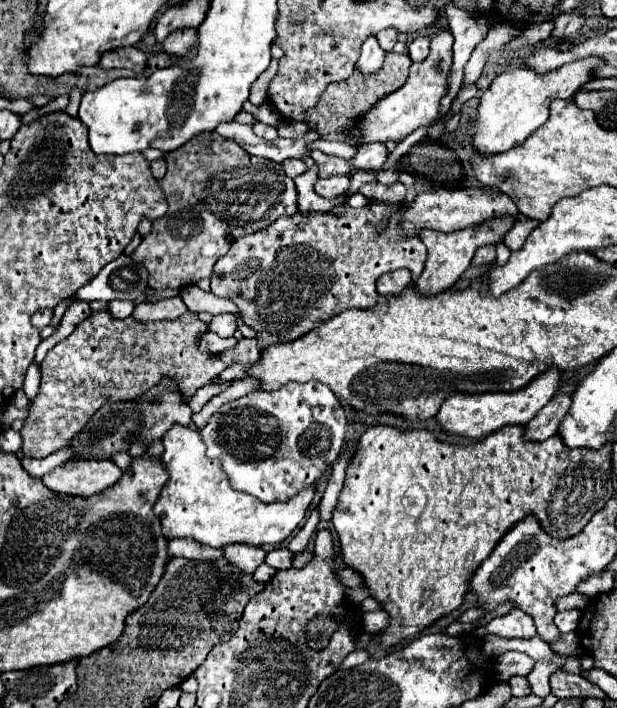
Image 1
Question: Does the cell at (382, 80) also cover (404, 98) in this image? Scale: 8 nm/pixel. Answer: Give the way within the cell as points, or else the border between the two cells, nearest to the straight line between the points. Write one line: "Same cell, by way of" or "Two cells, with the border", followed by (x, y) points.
Two cells, with the border (372, 108), (374, 104), (378, 103), (378, 100), (384, 99), (384, 96), (399, 90), (406, 83), (410, 67)

